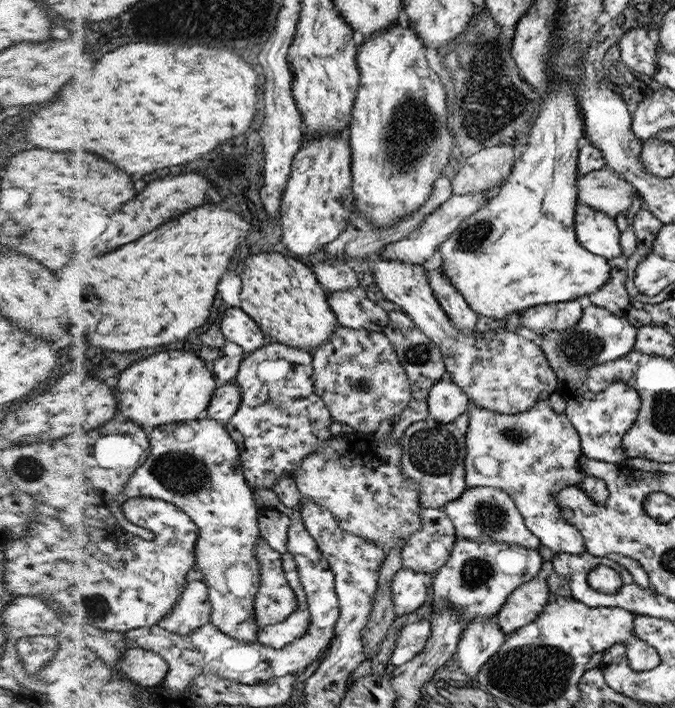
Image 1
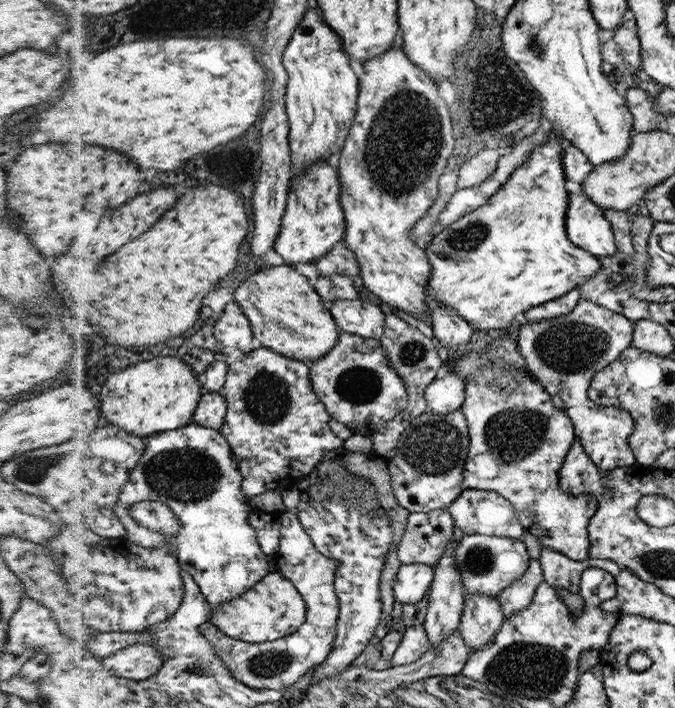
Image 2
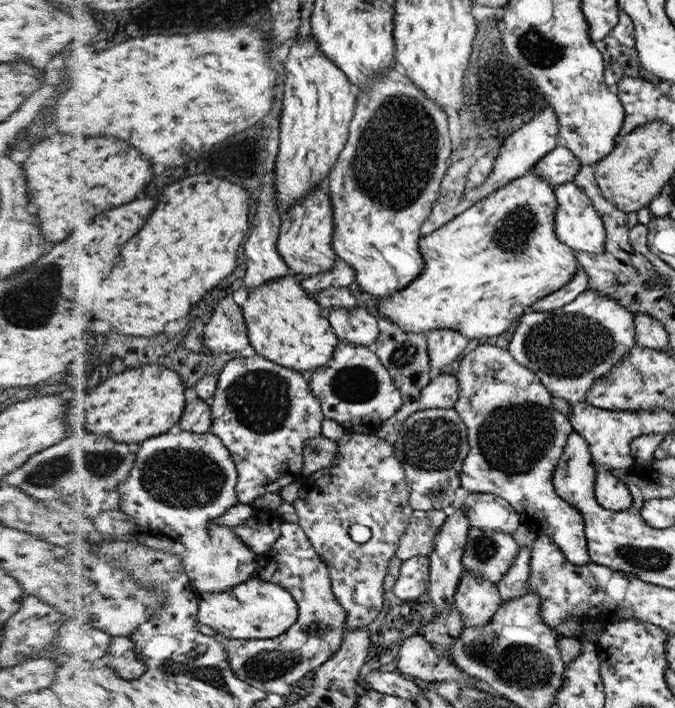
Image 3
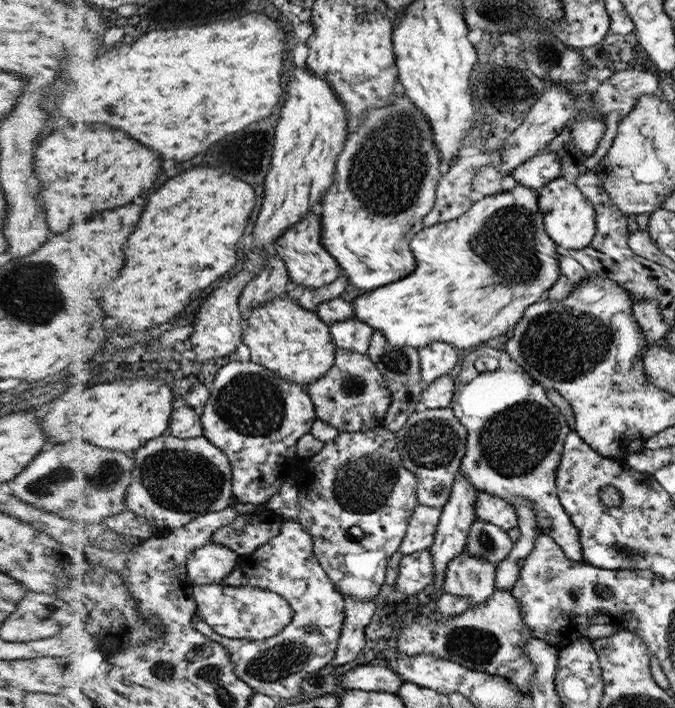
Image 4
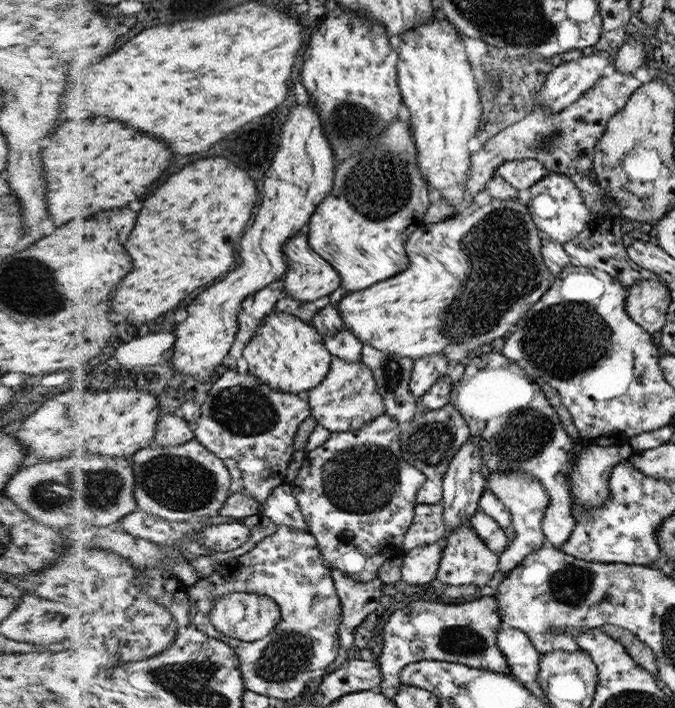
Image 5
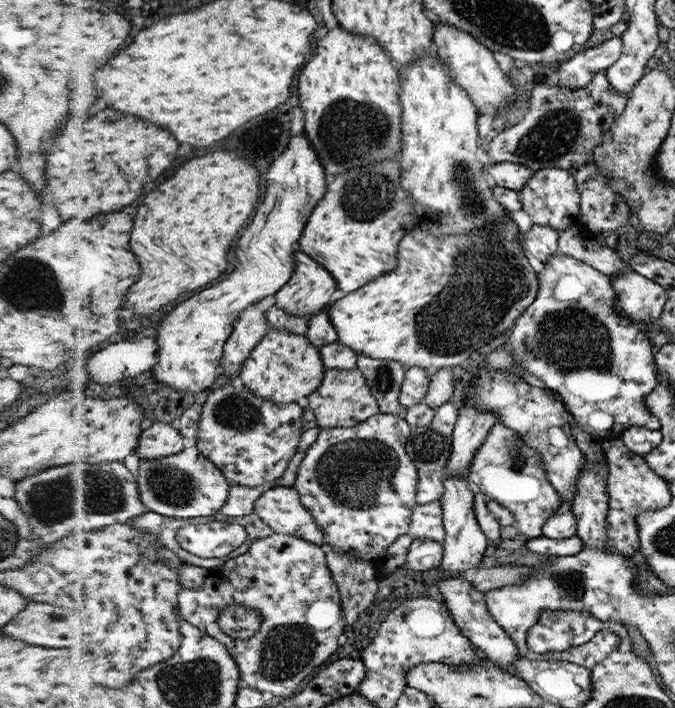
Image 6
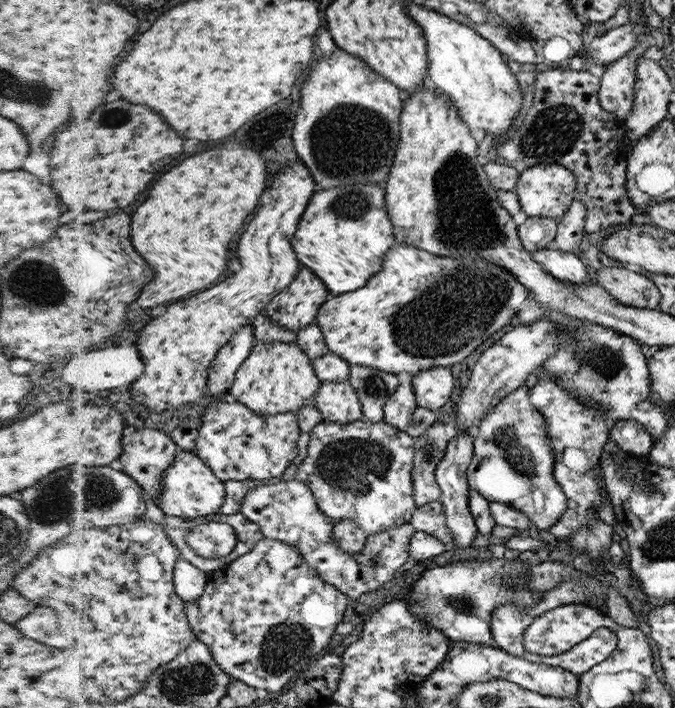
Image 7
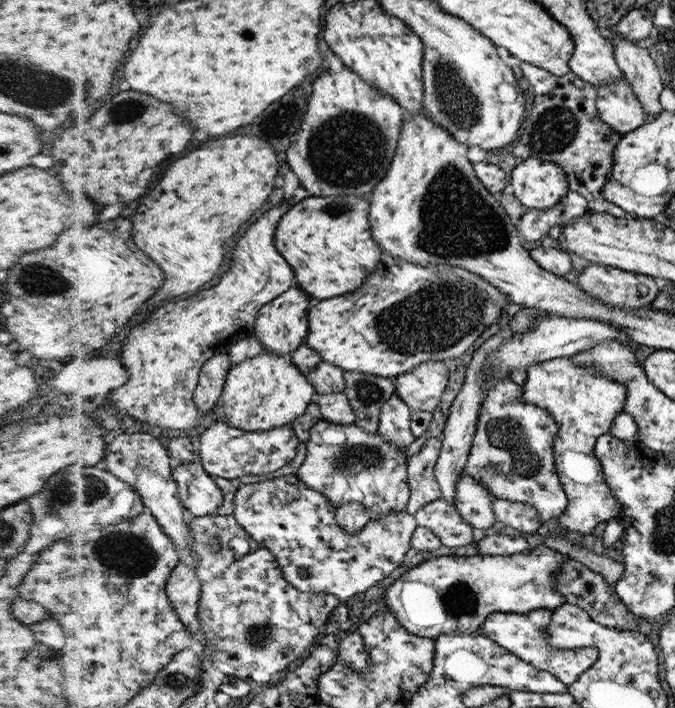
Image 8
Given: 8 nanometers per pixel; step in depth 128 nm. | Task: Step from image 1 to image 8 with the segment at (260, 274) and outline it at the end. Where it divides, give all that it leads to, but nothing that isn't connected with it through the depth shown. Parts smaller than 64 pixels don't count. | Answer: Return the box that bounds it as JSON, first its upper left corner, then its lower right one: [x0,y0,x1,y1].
[216,350,318,432]

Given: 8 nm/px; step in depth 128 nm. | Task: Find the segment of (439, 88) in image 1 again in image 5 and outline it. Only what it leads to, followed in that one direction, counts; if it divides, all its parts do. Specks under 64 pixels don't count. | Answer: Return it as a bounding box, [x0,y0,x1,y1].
[309,119,432,292]

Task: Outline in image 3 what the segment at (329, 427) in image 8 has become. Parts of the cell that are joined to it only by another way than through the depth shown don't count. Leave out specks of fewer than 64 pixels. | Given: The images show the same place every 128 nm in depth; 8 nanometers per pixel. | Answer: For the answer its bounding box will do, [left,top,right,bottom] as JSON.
[296,433,414,632]

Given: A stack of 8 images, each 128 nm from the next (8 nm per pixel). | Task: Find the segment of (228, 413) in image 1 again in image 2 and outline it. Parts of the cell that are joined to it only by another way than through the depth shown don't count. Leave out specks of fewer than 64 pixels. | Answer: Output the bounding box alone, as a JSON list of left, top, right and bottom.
[193,391,229,430]

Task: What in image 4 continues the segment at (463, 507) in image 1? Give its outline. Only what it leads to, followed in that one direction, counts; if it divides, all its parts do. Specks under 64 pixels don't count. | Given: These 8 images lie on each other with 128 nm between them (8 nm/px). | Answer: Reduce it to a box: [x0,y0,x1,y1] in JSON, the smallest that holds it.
[476,492,520,531]

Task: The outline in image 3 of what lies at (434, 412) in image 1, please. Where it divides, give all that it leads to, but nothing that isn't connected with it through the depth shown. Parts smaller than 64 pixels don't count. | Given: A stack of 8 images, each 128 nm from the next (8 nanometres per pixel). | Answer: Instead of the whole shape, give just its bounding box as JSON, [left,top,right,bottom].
[422,374,460,409]

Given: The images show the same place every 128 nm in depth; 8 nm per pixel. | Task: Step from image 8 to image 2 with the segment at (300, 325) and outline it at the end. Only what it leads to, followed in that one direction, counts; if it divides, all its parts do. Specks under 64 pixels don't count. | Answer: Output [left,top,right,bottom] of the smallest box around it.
[276,162,348,264]

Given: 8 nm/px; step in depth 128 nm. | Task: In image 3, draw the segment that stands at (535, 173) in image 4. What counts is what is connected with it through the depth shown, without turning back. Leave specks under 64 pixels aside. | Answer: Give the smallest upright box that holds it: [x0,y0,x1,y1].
[532,146,583,187]

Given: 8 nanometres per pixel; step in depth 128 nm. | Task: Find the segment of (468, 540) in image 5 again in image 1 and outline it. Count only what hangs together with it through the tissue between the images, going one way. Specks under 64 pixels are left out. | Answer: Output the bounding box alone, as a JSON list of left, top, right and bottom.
[455,618,508,679]

